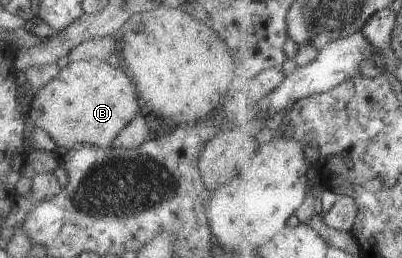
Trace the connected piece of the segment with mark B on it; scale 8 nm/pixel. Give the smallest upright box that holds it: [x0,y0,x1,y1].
[26,58,141,150]

